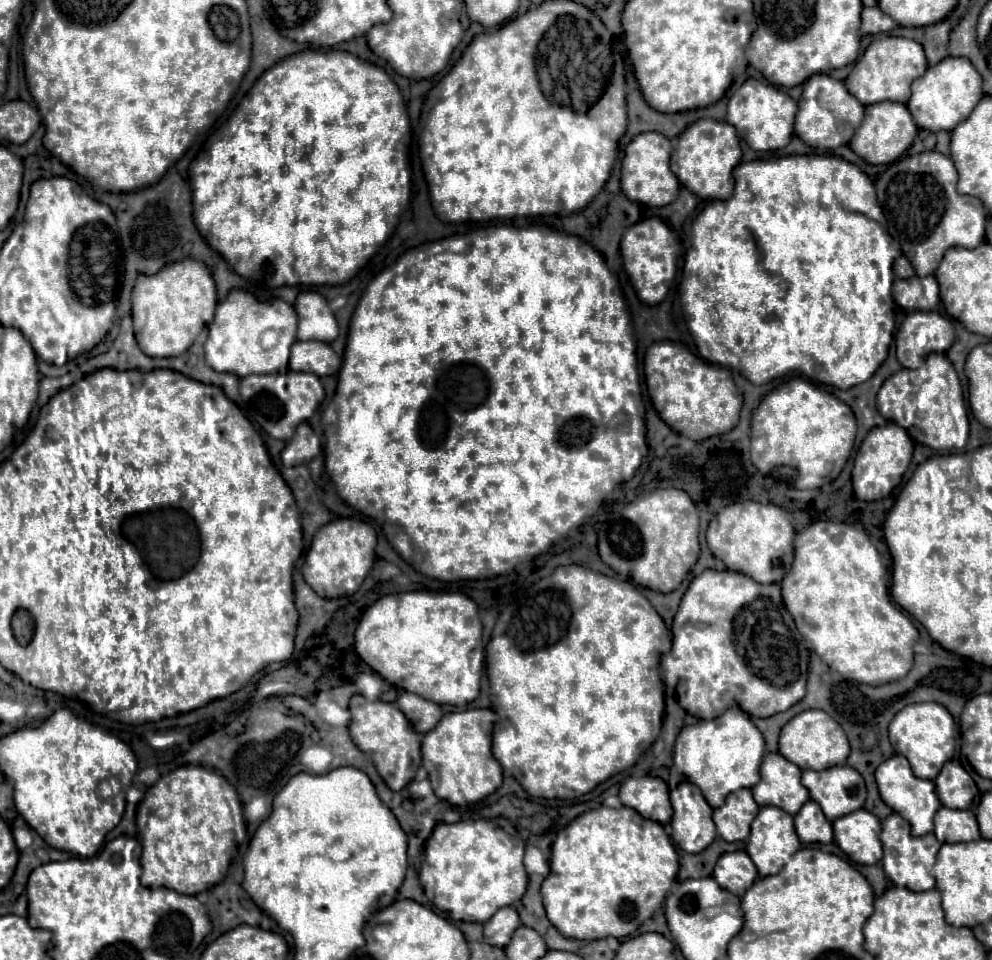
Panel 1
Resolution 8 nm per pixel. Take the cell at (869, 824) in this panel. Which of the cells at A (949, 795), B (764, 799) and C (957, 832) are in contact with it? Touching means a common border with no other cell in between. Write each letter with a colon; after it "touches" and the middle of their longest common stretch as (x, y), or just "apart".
A: apart
B: apart
C: apart

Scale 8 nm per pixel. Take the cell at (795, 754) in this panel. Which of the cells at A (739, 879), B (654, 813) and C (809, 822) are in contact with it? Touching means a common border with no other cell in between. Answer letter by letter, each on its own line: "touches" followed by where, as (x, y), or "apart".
A: apart
B: apart
C: apart

